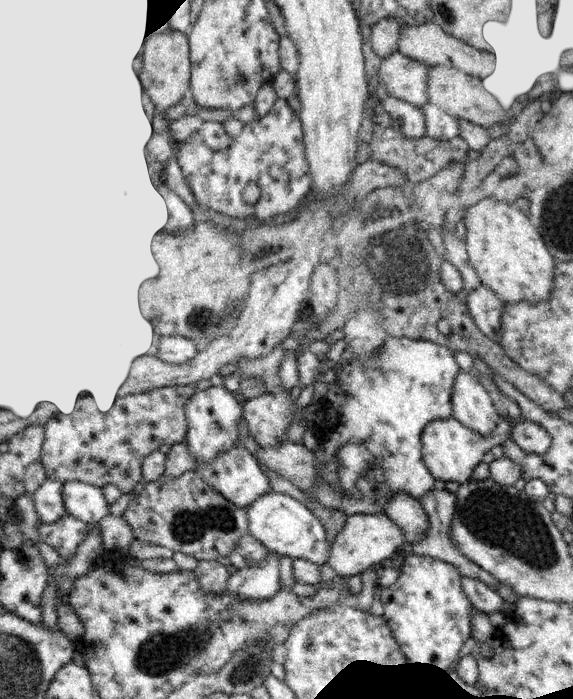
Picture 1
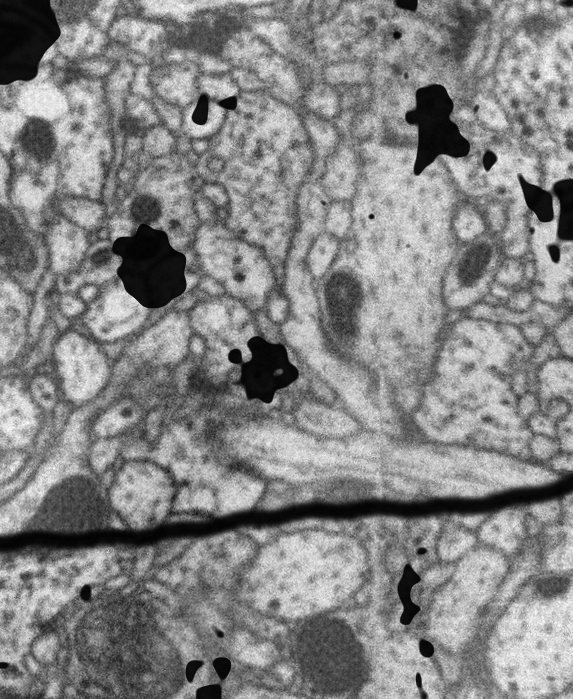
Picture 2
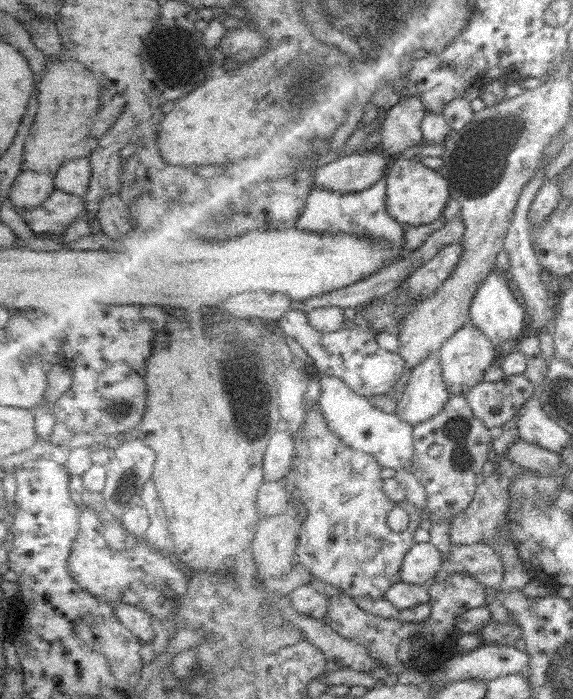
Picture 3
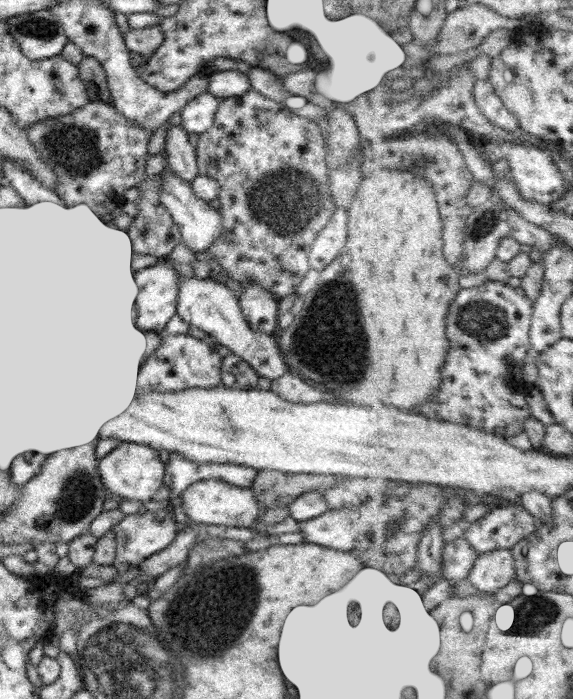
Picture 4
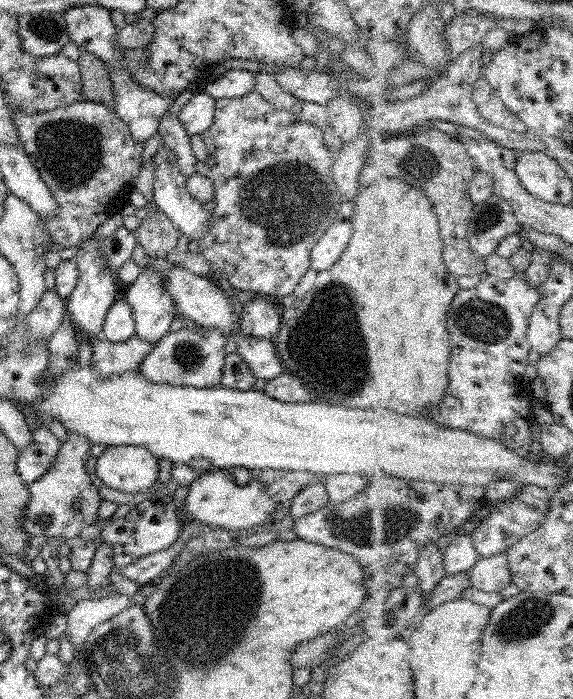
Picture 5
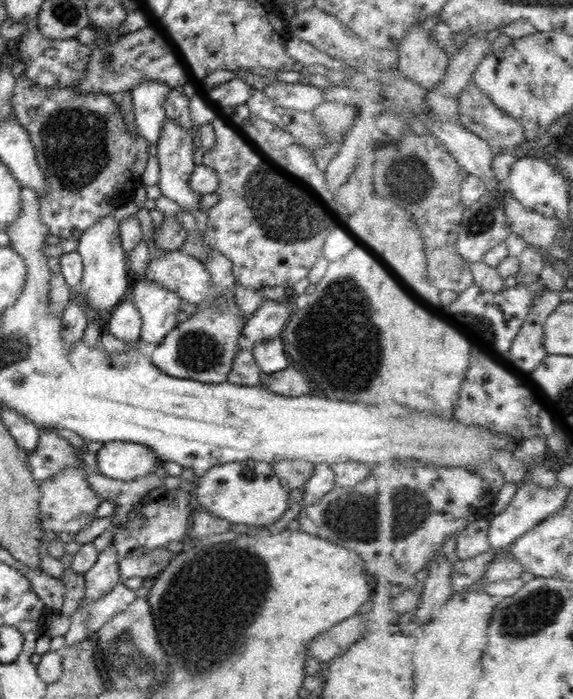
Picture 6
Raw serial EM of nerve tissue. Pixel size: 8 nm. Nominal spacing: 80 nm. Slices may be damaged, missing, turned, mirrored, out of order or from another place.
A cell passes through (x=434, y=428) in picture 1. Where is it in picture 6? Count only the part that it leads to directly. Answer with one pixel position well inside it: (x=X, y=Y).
(x=122, y=461)

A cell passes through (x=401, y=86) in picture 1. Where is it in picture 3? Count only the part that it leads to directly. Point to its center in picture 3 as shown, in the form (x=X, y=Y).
(x=27, y=189)

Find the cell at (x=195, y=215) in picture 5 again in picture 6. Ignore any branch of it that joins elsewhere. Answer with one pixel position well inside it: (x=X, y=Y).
(x=174, y=150)

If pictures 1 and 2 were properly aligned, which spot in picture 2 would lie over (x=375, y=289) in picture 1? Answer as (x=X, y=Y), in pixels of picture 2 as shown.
(x=321, y=476)

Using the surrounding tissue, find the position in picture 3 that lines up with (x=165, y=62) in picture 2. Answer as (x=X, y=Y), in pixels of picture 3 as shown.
(x=467, y=612)

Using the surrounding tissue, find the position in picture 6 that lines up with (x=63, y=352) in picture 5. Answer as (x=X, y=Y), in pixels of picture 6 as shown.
(x=68, y=348)

